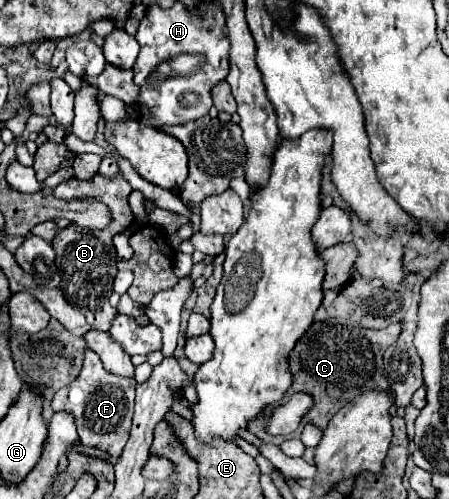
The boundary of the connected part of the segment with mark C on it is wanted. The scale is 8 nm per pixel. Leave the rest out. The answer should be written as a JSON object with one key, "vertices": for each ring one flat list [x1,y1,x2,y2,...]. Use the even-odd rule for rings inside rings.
{"vertices":[[347,319,313,321,311,327,303,333,303,337,295,343,293,351,289,353,289,369,293,375,293,383,287,389,287,393,307,391,315,397,315,409,311,409,311,413,301,421,299,433,307,423,325,429,329,419,341,407,345,407,349,401,353,401,357,395,369,389,373,391,389,389,389,383,381,371,381,355,391,343,395,343,395,337,399,337,399,333,401,333,399,323,375,331,355,325,353,321]]}

